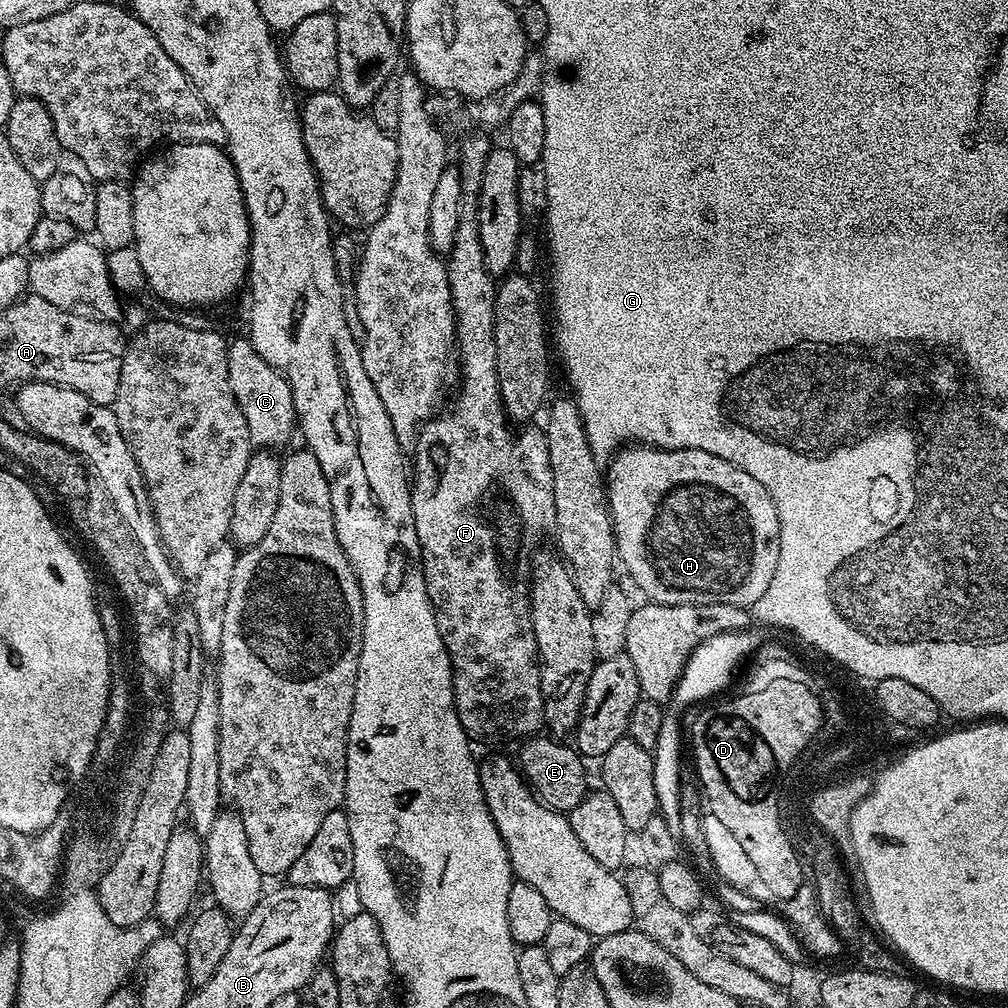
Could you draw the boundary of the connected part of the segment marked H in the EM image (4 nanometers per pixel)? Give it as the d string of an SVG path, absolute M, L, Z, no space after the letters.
M628 446L617 451L611 457L612 470L606 476L608 493L608 510L612 514L612 532L616 536L616 550L619 563L624 563L628 576L645 592L647 599L653 604L669 604L670 606L686 606L687 604L729 604L739 608L751 609L752 605L766 594L766 586L770 586L770 578L774 578L774 570L778 566L780 553L780 519L772 496L746 470L736 464L726 462L714 454L706 454L706 450L693 448L673 448L661 450L655 446Z

